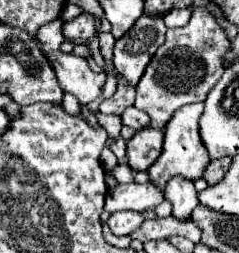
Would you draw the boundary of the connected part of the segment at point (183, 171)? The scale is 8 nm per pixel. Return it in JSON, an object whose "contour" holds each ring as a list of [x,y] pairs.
{"contour":[[[202,103],[196,105],[186,105],[182,107],[182,111],[178,111],[178,115],[174,115],[174,119],[170,119],[170,123],[164,129],[164,145],[162,145],[162,153],[156,159],[156,163],[148,169],[150,175],[150,183],[154,183],[160,191],[164,191],[166,183],[174,177],[180,175],[188,181],[196,181],[202,177],[204,169],[208,167],[210,159],[206,155],[206,147],[202,147],[202,141],[198,139],[198,119],[202,115]]]}

